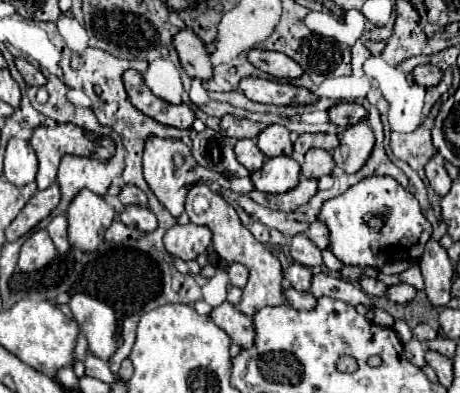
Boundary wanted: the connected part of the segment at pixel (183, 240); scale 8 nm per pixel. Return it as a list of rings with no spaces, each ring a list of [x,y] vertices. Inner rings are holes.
[[[175,224],[163,238],[165,250],[173,258],[195,260],[211,244],[211,230],[197,224]]]

